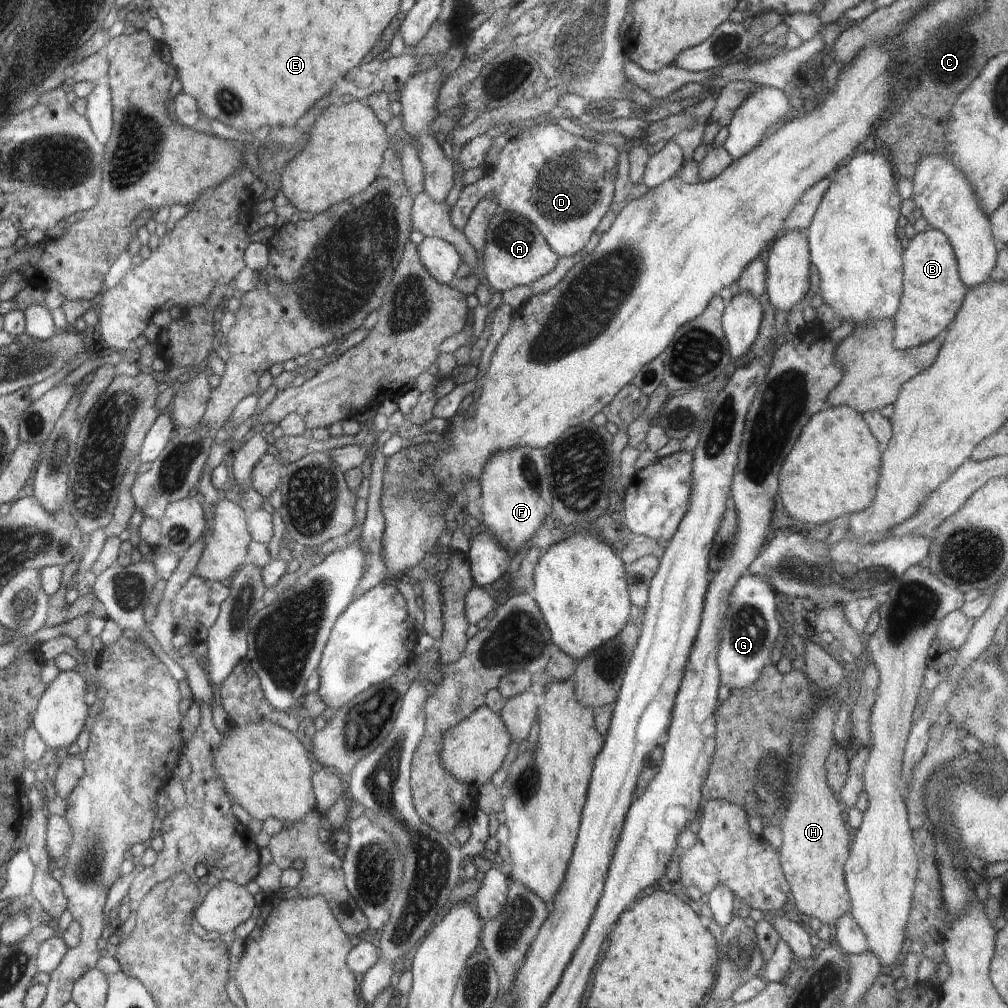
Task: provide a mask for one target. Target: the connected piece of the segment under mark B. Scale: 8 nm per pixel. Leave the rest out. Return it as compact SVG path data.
M928 229L917 233L908 247L903 250L903 287L899 307L895 317L895 342L899 349L912 348L932 339L940 338L955 320L960 305L965 299L968 287L962 282L957 269L954 249L948 237L938 229Z

